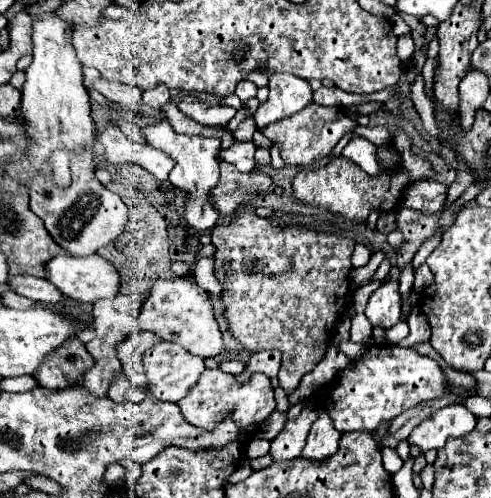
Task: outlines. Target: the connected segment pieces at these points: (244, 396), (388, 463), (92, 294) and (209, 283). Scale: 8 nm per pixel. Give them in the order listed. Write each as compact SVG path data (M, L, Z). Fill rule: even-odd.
M205 369L201 373L201 379L197 381L197 385L177 405L181 407L181 413L187 423L201 427L201 429L215 429L215 425L219 425L229 415L239 427L261 423L275 411L277 403L275 403L273 387L271 387L267 375L257 373L257 375L251 375L249 381L237 383L235 375L223 373L221 369Z
M383 449L381 453L383 453L383 465L385 465L385 469L387 469L391 475L395 475L395 473L403 467L403 461L401 461L399 455L395 453L395 449Z
M57 255L47 263L47 279L67 297L83 301L83 303L95 303L97 299L115 297L119 293L119 275L117 269L103 257L89 255L89 257L73 257L73 255Z
M201 257L197 261L197 269L195 269L195 277L197 277L197 283L207 289L211 295L221 295L221 285L217 281L214 275L214 257Z

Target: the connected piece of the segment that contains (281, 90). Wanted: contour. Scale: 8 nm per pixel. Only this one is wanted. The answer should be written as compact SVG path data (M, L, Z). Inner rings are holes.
M271 75L269 77L269 101L261 103L255 111L257 127L267 127L283 117L301 111L313 101L311 85L295 75Z

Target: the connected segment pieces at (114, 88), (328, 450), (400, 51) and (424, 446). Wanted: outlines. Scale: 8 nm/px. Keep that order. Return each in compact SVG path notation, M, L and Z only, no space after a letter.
M99 79L93 89L97 89L99 93L103 93L111 103L123 105L123 107L135 107L141 103L141 89L137 87L129 87L123 83L111 83L105 79Z
M319 411L319 419L317 423L313 423L309 431L307 445L301 457L309 461L325 461L339 449L339 439L341 439L341 433L333 427L329 415L325 411Z
M409 33L401 35L399 43L397 43L397 55L399 55L399 59L407 61L411 57L411 53L413 53L413 39L411 39L411 35Z
M447 405L435 411L423 423L419 423L409 435L407 443L417 445L421 451L441 449L447 443L447 439L471 433L475 429L475 423L475 415L465 405Z

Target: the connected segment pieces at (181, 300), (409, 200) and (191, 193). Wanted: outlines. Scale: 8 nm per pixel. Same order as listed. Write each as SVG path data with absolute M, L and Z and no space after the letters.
M193 273L177 279L157 279L153 283L137 319L137 333L143 331L153 333L161 341L179 343L185 351L199 357L217 357L225 351L223 335L209 301L209 293L195 283Z
M417 181L405 191L403 205L415 211L421 211L421 207L443 207L447 197L447 187L433 181Z
M161 121L157 125L145 127L143 135L147 137L149 145L161 149L163 153L167 153L169 157L175 159L175 167L169 175L169 181L173 187L181 189L187 199L185 199L185 221L187 227L193 233L201 233L201 231L209 231L211 227L217 225L219 219L219 211L215 211L211 199L209 199L209 191L217 185L219 181L219 163L217 163L217 151L221 149L221 137L201 137L201 135L177 135L173 131L173 127L167 121Z

